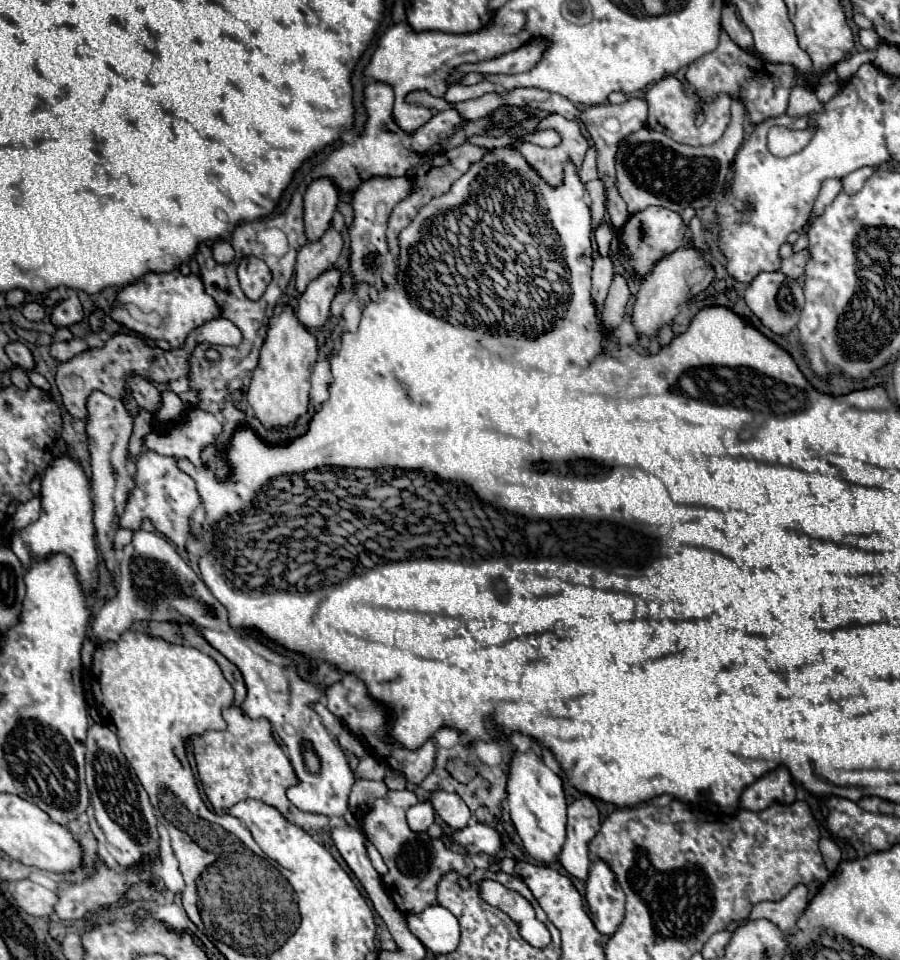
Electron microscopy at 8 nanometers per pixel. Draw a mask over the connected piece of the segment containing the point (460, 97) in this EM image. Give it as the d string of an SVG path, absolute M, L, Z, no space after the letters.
M483 80L472 86L462 86L458 84L451 85L446 91L444 98L450 103L456 103L474 99L484 95L485 93L491 93L493 91L495 91L493 83Z

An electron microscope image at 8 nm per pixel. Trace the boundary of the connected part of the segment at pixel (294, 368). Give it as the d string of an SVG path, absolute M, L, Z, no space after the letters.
M285 305L279 315L269 319L267 339L261 347L259 365L253 371L251 385L247 391L247 401L253 413L261 419L265 427L277 429L291 425L309 407L311 371L317 361L317 339L315 335L297 319L291 305Z

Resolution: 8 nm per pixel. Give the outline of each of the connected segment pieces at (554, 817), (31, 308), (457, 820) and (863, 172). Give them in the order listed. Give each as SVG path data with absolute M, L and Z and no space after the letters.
M533 751L513 757L507 783L507 803L511 821L523 841L525 851L541 863L555 863L565 843L567 803L561 779L541 759L537 759Z
M27 303L27 305L23 305L23 315L29 321L43 321L45 319L45 309L39 303Z
M433 791L429 797L435 813L453 829L461 829L469 823L471 811L463 803L463 799L457 793L447 793L447 791Z
M861 167L861 169L853 171L853 173L849 173L847 177L843 177L843 191L849 193L849 195L857 193L857 191L863 187L865 179L867 179L869 175L873 175L875 171L877 171L877 167Z

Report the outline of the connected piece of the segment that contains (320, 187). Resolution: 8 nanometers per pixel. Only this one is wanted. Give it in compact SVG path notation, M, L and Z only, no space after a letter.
M315 179L305 191L305 231L309 241L317 241L329 227L337 209L339 191L333 179Z

